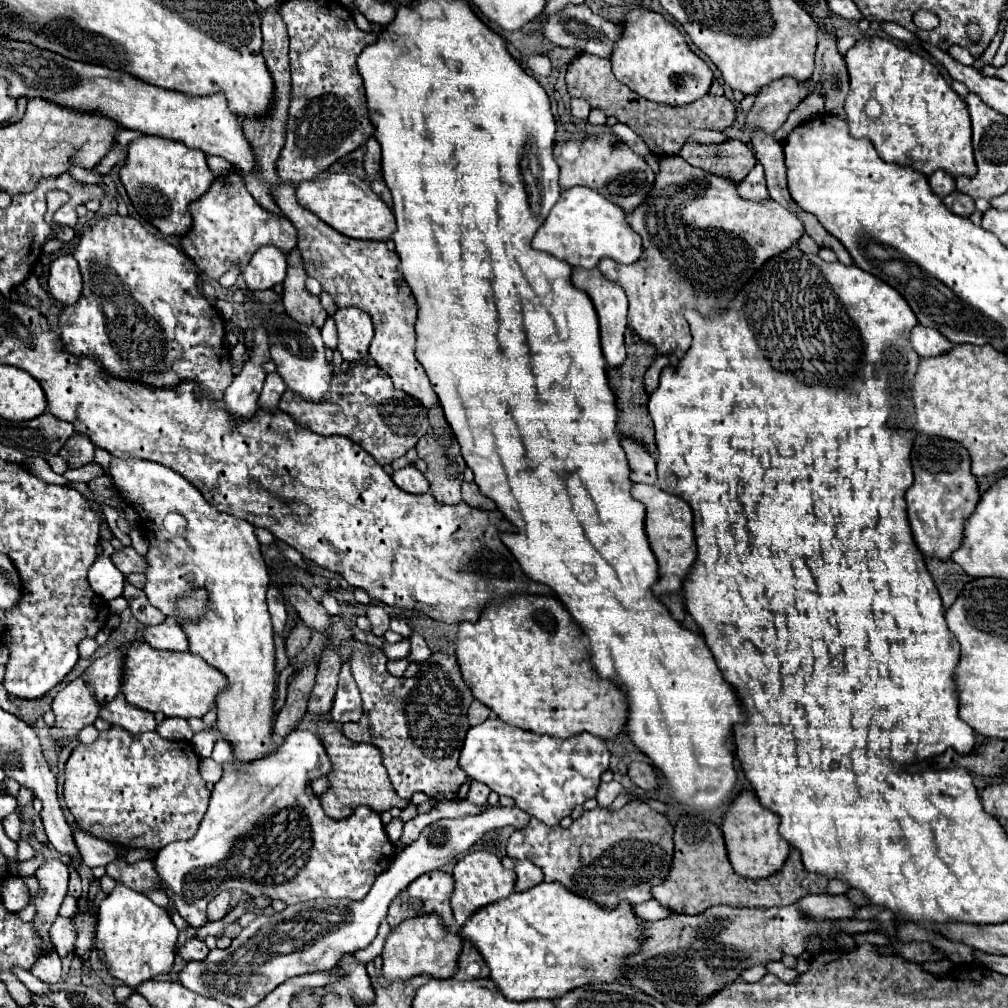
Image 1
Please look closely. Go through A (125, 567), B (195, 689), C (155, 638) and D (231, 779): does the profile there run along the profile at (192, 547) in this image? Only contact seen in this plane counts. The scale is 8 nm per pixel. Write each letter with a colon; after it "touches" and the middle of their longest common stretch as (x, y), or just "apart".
A: touches (146, 564)
B: touches (213, 667)
C: touches (182, 630)
D: touches (255, 759)

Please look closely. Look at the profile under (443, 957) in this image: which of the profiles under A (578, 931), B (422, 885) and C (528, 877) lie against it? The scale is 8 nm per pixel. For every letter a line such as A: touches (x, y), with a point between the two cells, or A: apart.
A: touches (459, 935)
B: touches (409, 918)
C: apart

